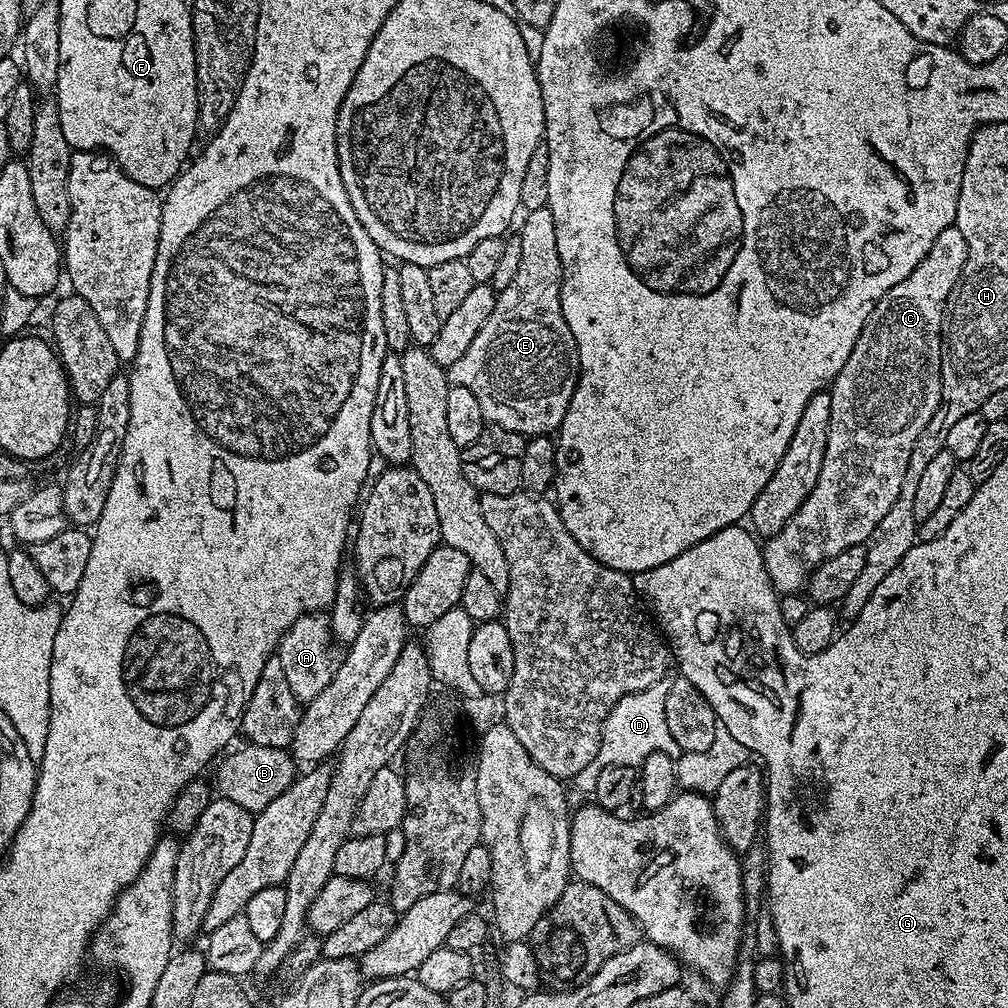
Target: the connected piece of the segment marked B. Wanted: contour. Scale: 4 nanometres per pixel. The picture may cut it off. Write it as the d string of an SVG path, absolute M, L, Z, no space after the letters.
M245 743L243 747L237 752L229 751L215 765L216 788L223 799L238 802L238 806L255 814L261 812L270 802L274 802L278 794L286 791L298 775L298 765L293 760L291 751L282 748L267 748L250 743Z

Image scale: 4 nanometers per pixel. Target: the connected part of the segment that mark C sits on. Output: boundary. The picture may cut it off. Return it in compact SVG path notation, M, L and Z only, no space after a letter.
M955 226L942 230L942 234L938 234L938 239L934 241L934 246L930 246L930 254L926 254L926 258L922 258L922 262L918 262L918 266L914 266L914 270L910 270L910 274L906 278L902 278L902 282L898 282L898 286L889 290L878 302L878 306L874 306L870 318L866 318L866 322L862 326L862 334L858 334L858 342L854 342L854 350L850 350L850 358L846 358L846 366L842 366L842 370L830 385L832 393L830 398L830 430L826 430L826 454L822 458L822 470L818 470L818 482L814 482L814 490L810 490L806 502L802 502L802 506L798 506L794 518L790 518L790 522L786 522L786 526L782 526L782 530L778 534L767 537L762 544L768 581L771 582L777 593L799 593L805 587L812 571L818 566L822 566L822 562L834 558L834 554L842 554L842 550L850 550L850 546L867 544L870 534L874 534L874 526L878 526L878 522L882 522L886 510L890 510L890 506L894 506L894 498L898 498L898 490L902 490L902 482L906 478L906 462L910 462L910 450L914 446L918 434L922 434L922 430L926 430L926 422L930 422L930 418L934 418L934 410L938 410L940 405L940 331L942 330L942 318L950 290L954 290L956 281L960 279L960 271L964 265L964 254L967 250L968 243L966 238L962 238L962 230L958 230Z

